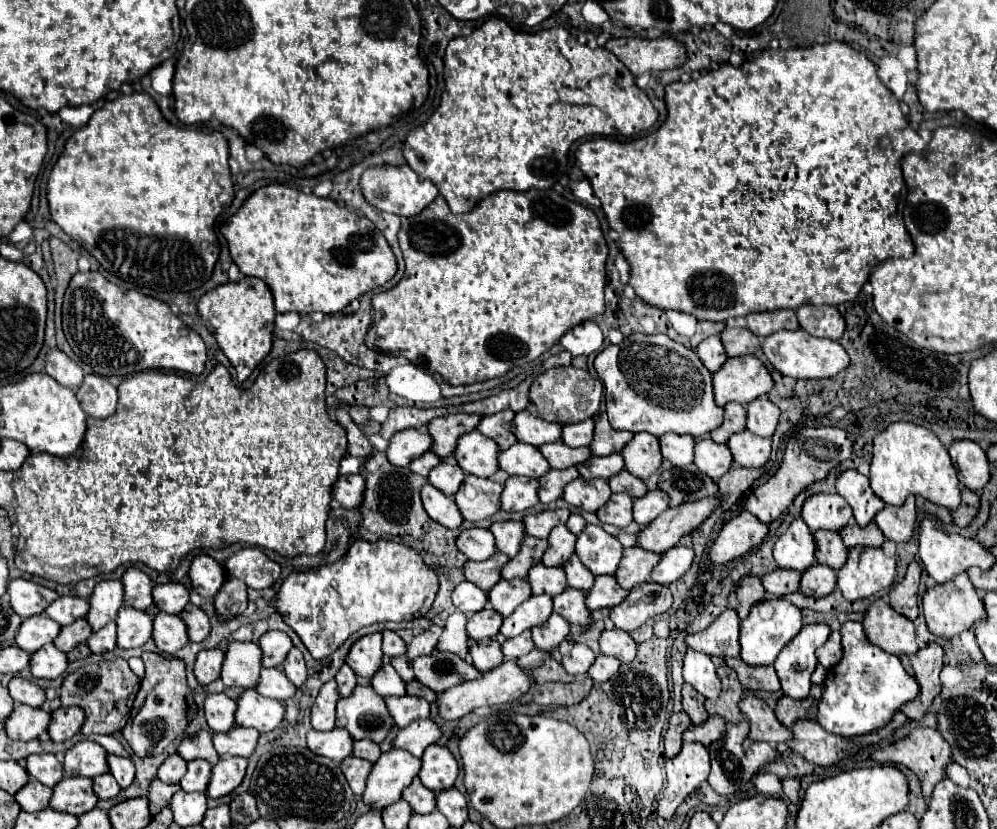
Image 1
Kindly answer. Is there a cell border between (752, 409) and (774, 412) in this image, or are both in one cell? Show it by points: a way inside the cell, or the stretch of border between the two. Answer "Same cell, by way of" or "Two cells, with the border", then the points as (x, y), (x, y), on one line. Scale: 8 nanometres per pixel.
Same cell, by way of (763, 414)

